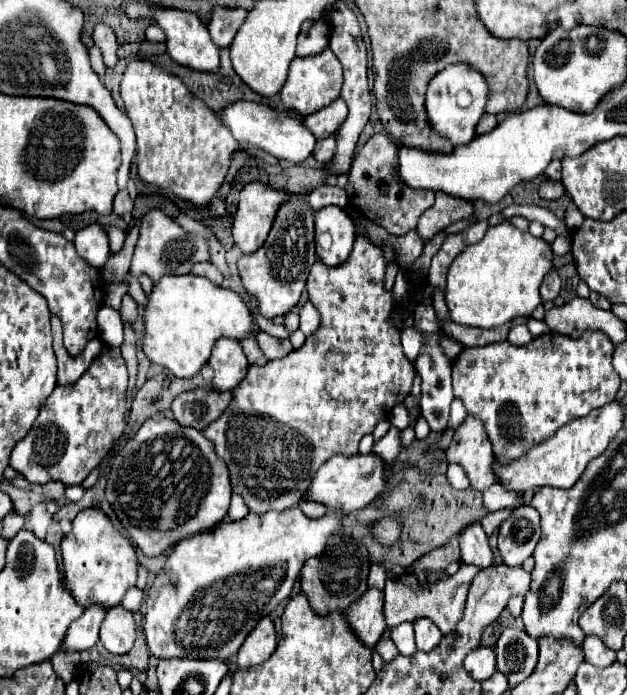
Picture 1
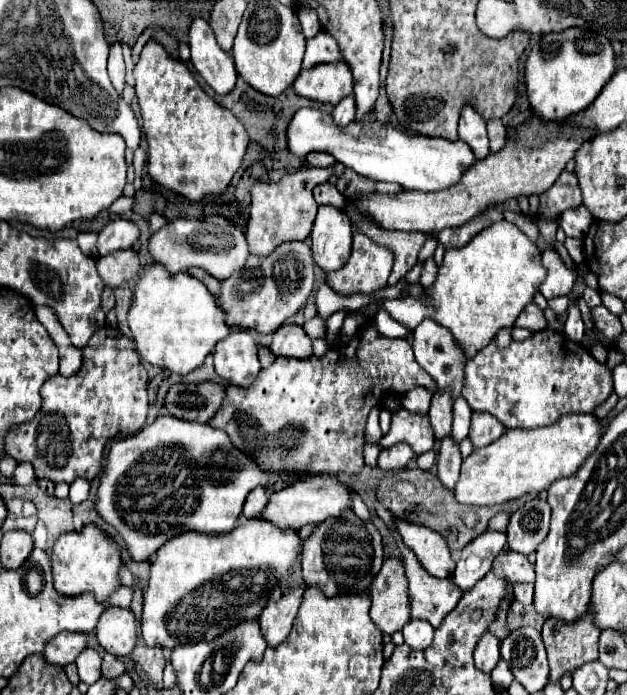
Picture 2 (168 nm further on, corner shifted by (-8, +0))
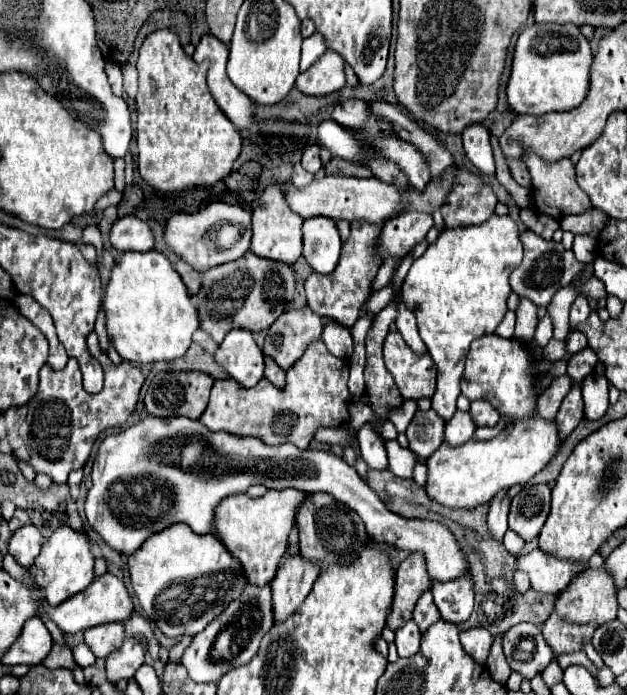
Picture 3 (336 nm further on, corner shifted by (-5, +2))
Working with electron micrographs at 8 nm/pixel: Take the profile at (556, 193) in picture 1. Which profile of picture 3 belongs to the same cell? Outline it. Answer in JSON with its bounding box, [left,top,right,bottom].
[524,151,592,219]

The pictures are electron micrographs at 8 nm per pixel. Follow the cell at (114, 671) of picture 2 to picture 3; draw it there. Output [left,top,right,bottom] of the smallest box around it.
[72,643,96,667]

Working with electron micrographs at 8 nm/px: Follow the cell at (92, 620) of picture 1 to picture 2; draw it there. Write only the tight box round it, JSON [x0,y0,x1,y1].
[43,633,91,665]

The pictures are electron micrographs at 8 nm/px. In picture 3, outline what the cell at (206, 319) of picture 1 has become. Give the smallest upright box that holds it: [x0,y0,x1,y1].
[102,251,198,363]

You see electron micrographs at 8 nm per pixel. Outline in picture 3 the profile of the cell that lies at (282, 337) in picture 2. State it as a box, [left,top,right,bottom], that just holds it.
[264,307,322,371]

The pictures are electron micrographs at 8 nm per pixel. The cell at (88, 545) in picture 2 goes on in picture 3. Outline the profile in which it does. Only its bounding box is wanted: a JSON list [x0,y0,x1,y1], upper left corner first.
[34,525,94,607]

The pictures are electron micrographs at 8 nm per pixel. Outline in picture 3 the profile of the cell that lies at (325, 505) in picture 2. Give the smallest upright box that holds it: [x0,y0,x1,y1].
[214,489,304,585]

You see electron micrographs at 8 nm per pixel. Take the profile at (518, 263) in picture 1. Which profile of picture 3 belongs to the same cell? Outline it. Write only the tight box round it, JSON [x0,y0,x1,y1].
[402,215,522,421]

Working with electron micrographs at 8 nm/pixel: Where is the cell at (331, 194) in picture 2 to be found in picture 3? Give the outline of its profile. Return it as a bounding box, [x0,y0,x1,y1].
[290,163,314,187]

